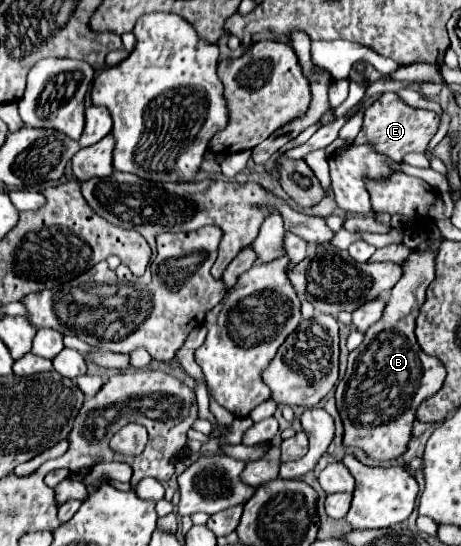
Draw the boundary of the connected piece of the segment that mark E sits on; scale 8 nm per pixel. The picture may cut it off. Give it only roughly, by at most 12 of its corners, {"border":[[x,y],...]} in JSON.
{"border":[[384,93],[364,109],[354,143],[394,161],[424,153],[438,115]]}

